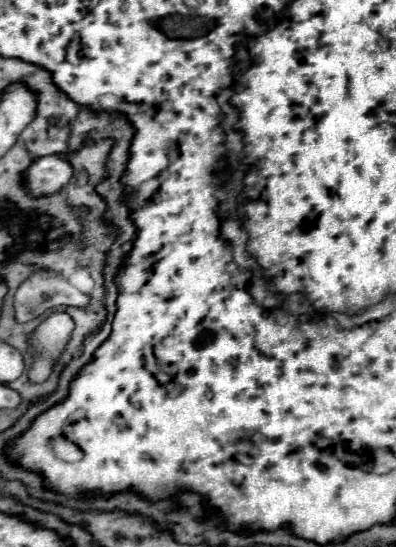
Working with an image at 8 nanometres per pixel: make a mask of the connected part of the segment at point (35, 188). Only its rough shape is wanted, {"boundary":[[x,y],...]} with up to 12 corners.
{"boundary":[[66,153],[36,159],[25,174],[34,195],[54,195],[72,177]]}

